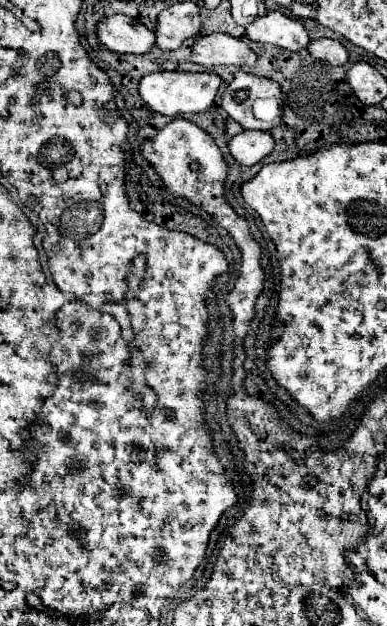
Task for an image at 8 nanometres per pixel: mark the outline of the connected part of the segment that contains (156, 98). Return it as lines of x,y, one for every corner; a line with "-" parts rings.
164,71
164,73
150,73
140,81
140,97
144,99
144,103
160,113
160,115
168,115
168,117
176,117
176,115
184,115
184,113
202,113
208,107
214,105
218,87
220,87
222,79
216,73
180,73
180,71

